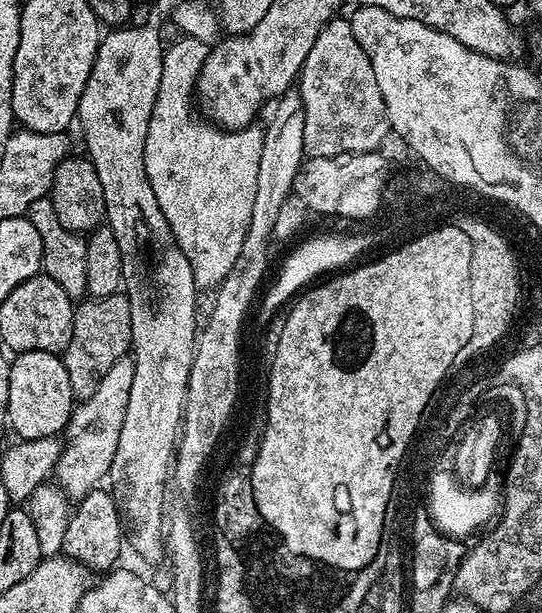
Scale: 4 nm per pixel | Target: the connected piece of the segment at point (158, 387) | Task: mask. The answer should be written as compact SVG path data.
M152 25L133 27L116 27L105 32L100 39L98 55L94 55L94 67L90 67L90 79L86 79L86 91L82 91L82 99L78 103L78 129L84 132L86 156L92 162L94 171L98 171L98 180L102 183L104 192L104 216L106 228L114 231L114 239L118 239L118 251L122 251L122 282L126 296L130 303L130 327L132 328L132 348L130 356L134 363L134 383L130 386L130 399L126 402L126 419L122 419L122 431L118 435L118 451L114 451L114 459L108 468L107 480L112 481L110 492L114 503L120 512L120 519L126 530L126 541L132 549L148 565L156 565L165 560L166 545L162 538L166 533L166 517L164 521L164 488L170 485L170 470L174 464L174 450L180 431L180 419L184 416L184 400L190 379L192 355L196 352L196 338L198 336L198 321L196 325L196 296L198 290L194 283L194 275L190 263L184 252L178 247L174 235L170 231L170 223L166 223L166 215L162 215L162 207L158 207L158 199L154 199L154 187L150 187L150 179L146 179L144 166L144 148L146 147L146 127L150 127L150 111L154 111L154 99L158 95L158 82L162 79L162 59L164 58L165 42L160 42L160 33Z

